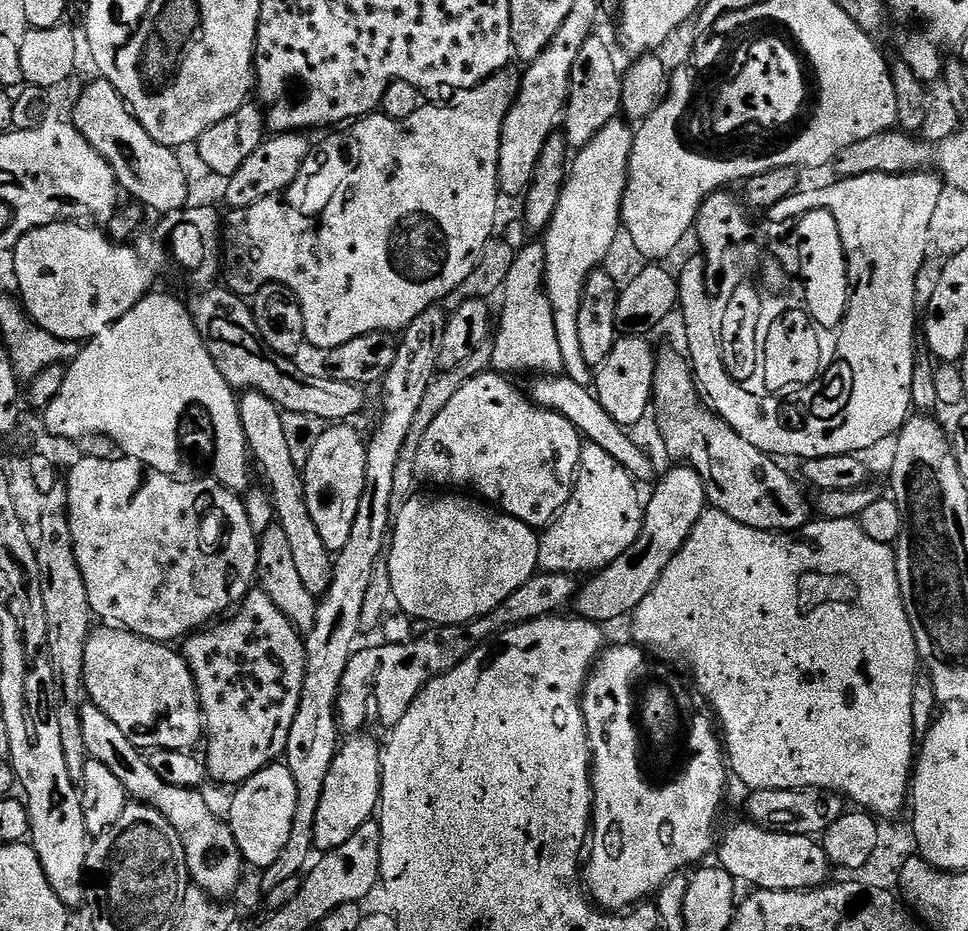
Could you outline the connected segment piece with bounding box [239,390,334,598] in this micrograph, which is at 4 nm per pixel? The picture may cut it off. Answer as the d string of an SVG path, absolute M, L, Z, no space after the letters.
M255 390L245 391L239 401L240 417L248 439L251 459L260 463L260 468L268 475L268 484L272 487L272 500L276 503L275 519L283 525L290 540L291 553L294 554L303 586L312 596L320 598L331 586L334 556L322 542L322 534L318 534L314 518L310 518L310 510L304 497L302 469L294 464L294 459L290 456L289 443L286 442L285 431L282 430L281 409L270 398Z

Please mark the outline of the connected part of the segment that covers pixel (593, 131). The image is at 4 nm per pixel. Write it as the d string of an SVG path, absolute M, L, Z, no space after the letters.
M599 34L588 37L576 59L576 66L578 71L573 75L572 90L568 93L568 102L562 117L562 135L572 150L585 148L602 130L602 126L621 115L624 84L622 68L616 65L616 56L612 53L611 46Z

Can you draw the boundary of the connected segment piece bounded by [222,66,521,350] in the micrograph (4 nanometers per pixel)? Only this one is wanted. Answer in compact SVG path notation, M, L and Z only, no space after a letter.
M509 66L504 71L492 76L484 84L479 84L471 92L459 97L460 104L448 104L439 108L439 103L432 102L429 108L417 107L414 114L405 120L395 120L383 114L369 114L353 123L348 131L348 196L346 206L330 206L326 214L326 222L308 222L298 220L298 184L291 184L285 192L278 196L262 198L262 202L254 202L254 206L237 208L229 211L226 223L222 228L222 280L229 292L241 298L255 297L268 284L282 284L295 294L304 315L304 330L309 345L331 350L350 342L350 338L362 338L362 334L371 332L399 333L408 328L422 310L439 305L440 300L447 298L451 292L459 290L466 278L474 273L486 246L494 239L492 231L496 228L496 211L500 208L502 193L498 166L500 165L500 139L504 119L516 96L520 93L521 73Z

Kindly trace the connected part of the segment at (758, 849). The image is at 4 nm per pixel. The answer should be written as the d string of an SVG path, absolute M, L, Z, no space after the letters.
M743 822L744 824L736 824L728 833L723 833L722 839L718 844L718 856L720 852L720 860L718 860L719 867L726 869L734 879L738 882L743 882L744 880L748 884L756 884L757 889L763 890L765 892L795 892L797 890L811 890L813 888L818 888L829 883L830 877L828 877L828 871L833 871L834 865L831 860L829 860L828 855L824 852L823 843L817 842L811 836L802 836L799 834L793 834L791 832L777 832L775 830L769 830L767 828L762 828L758 824L751 822Z

